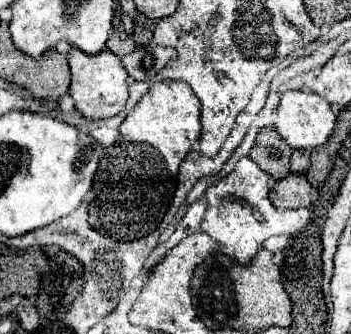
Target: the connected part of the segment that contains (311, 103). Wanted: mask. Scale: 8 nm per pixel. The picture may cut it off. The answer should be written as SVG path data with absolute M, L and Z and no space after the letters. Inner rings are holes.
M287 90L281 94L281 102L277 108L277 132L291 148L303 148L313 150L321 146L335 126L335 114L331 110L331 104L313 92L301 92L301 90Z

